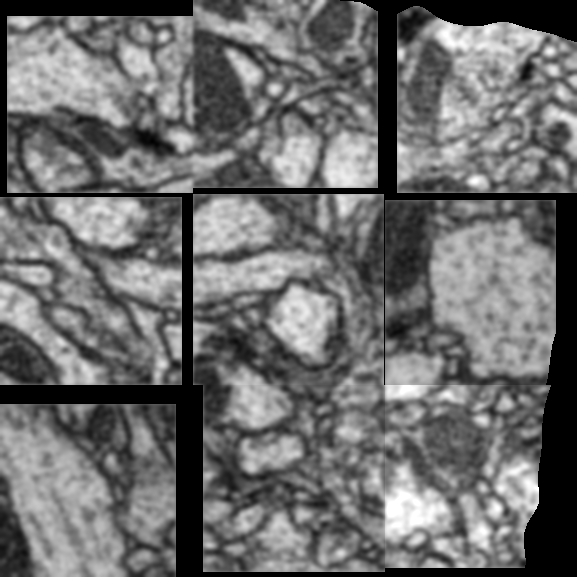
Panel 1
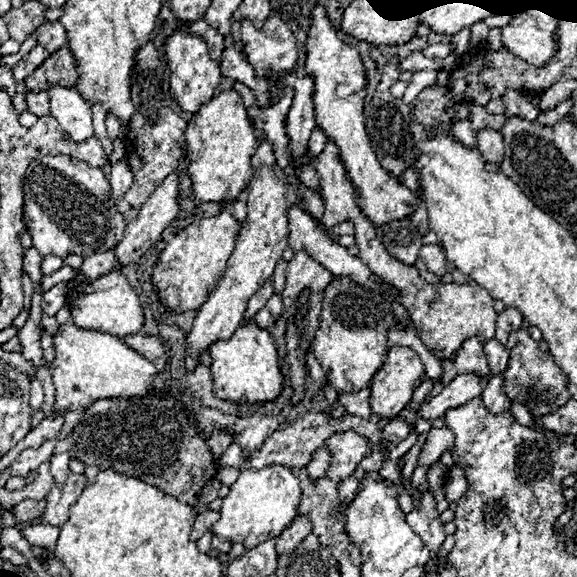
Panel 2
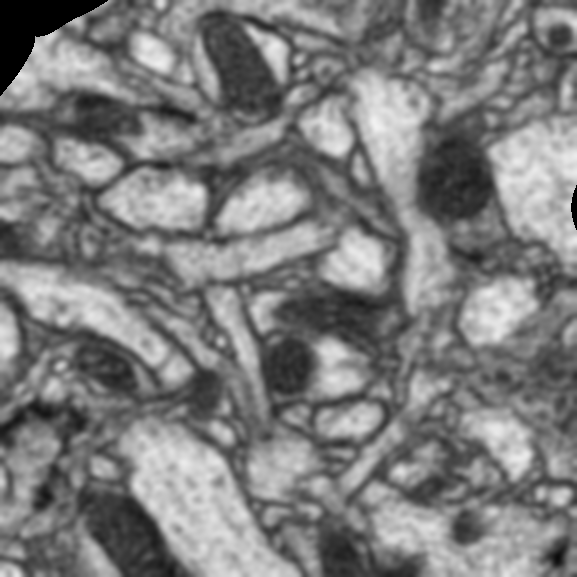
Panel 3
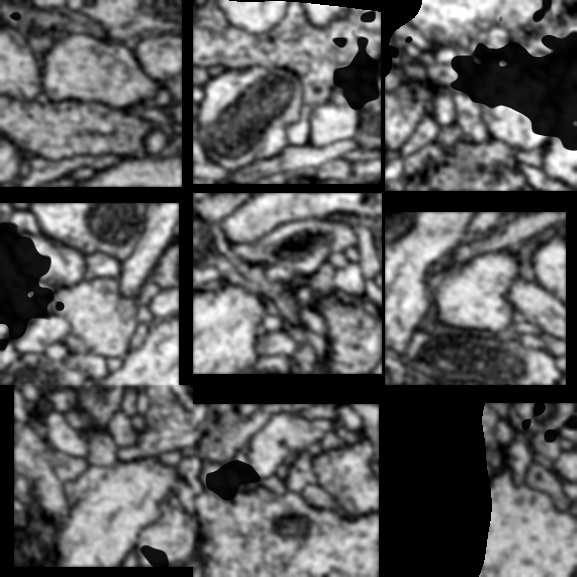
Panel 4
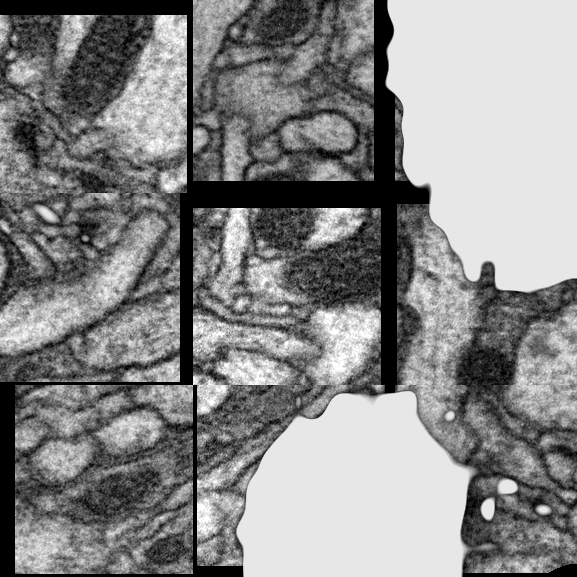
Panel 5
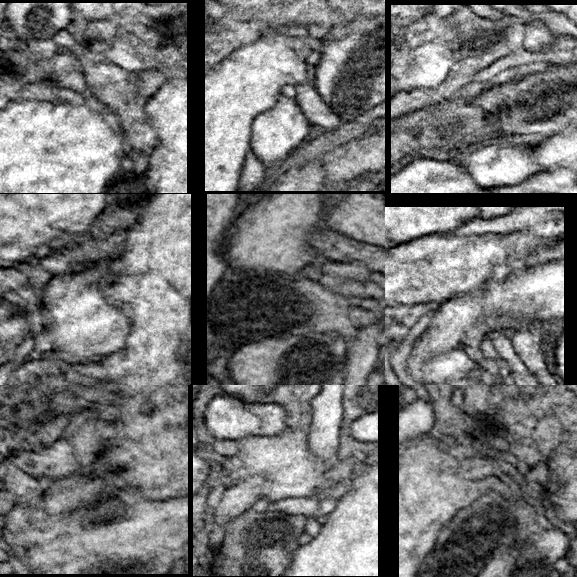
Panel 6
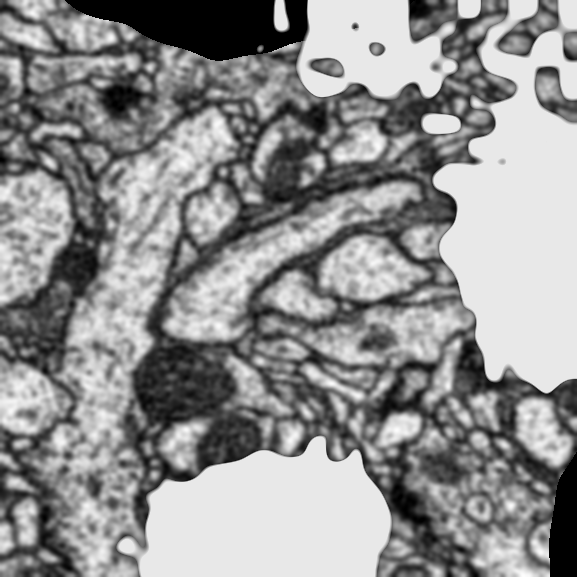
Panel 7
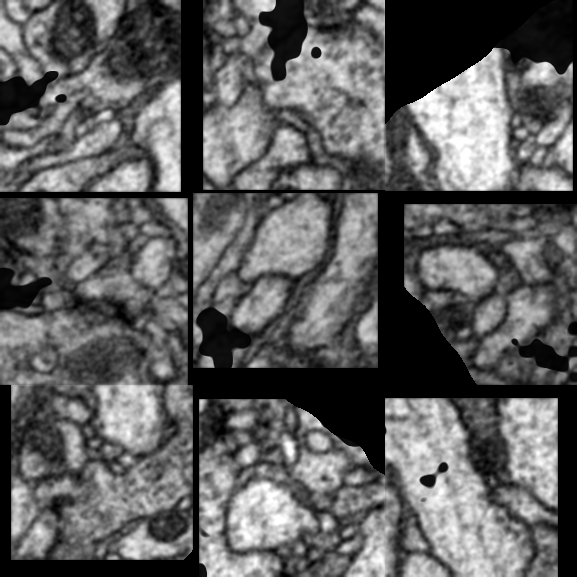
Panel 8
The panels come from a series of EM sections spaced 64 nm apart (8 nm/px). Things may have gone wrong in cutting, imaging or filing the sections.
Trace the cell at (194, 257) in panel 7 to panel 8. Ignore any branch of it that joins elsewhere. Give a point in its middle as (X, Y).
(412, 540)

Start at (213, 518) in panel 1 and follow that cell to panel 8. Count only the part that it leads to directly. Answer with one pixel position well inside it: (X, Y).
(229, 78)

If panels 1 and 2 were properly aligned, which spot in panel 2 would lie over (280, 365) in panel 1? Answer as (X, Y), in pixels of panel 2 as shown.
(299, 365)

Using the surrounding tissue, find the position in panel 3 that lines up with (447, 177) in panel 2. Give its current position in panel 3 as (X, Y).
(139, 429)

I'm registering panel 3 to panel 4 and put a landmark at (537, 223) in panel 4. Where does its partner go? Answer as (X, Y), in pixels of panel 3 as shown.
(309, 167)

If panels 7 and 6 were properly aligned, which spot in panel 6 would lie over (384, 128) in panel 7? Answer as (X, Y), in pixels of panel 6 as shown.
(443, 54)

